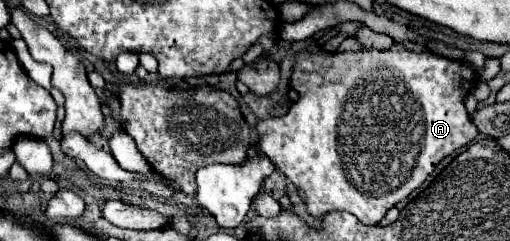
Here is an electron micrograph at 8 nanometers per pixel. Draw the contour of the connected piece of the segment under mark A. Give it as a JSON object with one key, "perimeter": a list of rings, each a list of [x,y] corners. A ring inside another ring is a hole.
{"perimeter":[[[394,43],[390,49],[384,49],[384,51],[356,49],[356,51],[344,51],[344,53],[326,53],[322,49],[304,49],[296,55],[296,61],[292,65],[292,75],[290,75],[290,87],[298,91],[300,97],[284,117],[268,117],[268,119],[256,121],[258,147],[300,191],[304,191],[306,207],[310,215],[324,217],[328,211],[348,211],[356,215],[364,225],[376,225],[386,215],[386,211],[394,207],[396,203],[400,203],[402,199],[406,199],[434,171],[434,167],[444,157],[448,157],[456,149],[470,145],[476,139],[478,129],[470,121],[470,115],[466,113],[466,107],[464,107],[464,99],[474,89],[476,83],[478,83],[478,75],[470,63],[446,59],[434,53],[414,53],[414,51],[408,51],[402,43]],[[338,117],[340,117],[340,153],[338,153]]]}

